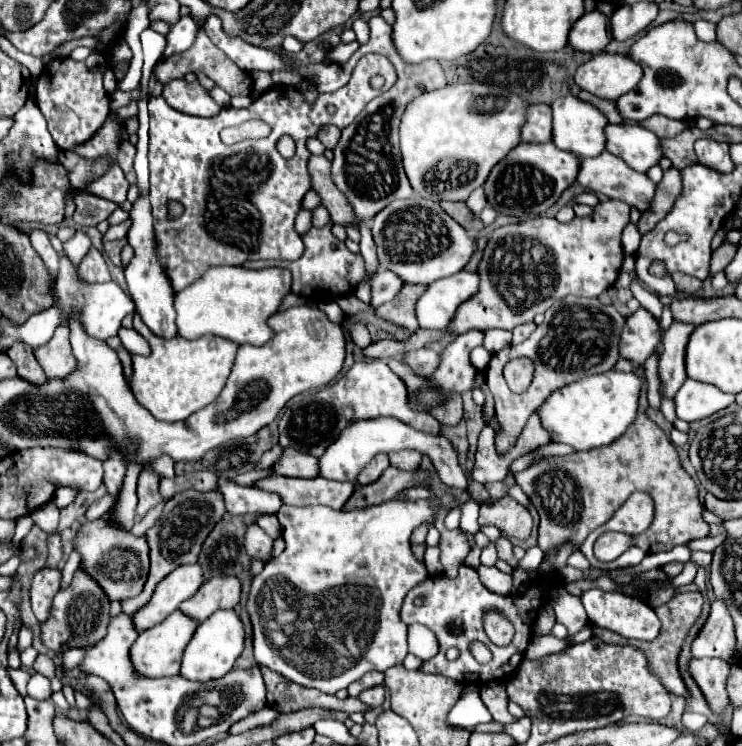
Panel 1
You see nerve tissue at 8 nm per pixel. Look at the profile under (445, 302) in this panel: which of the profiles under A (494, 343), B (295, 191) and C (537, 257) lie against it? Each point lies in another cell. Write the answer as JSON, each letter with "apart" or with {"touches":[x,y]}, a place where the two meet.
{"A":"apart","B":"apart","C":{"touches":[456,309]}}

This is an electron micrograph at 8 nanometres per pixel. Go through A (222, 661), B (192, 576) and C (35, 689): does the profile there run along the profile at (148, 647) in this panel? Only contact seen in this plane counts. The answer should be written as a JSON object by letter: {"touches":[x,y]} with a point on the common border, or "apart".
{"A":{"touches":[184,649]},"B":{"touches":[159,622]},"C":"apart"}

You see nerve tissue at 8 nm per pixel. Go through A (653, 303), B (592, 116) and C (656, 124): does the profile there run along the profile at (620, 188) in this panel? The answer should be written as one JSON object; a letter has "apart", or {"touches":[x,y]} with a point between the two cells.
{"A":"apart","B":{"touches":[592,156]},"C":"apart"}

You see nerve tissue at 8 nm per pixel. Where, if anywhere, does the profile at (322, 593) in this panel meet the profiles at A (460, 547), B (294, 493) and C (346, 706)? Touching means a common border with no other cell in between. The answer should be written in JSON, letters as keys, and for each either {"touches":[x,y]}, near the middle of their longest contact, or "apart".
{"A":{"touches":[437,511]},"B":{"touches":[315,505]},"C":{"touches":[295,682]}}

